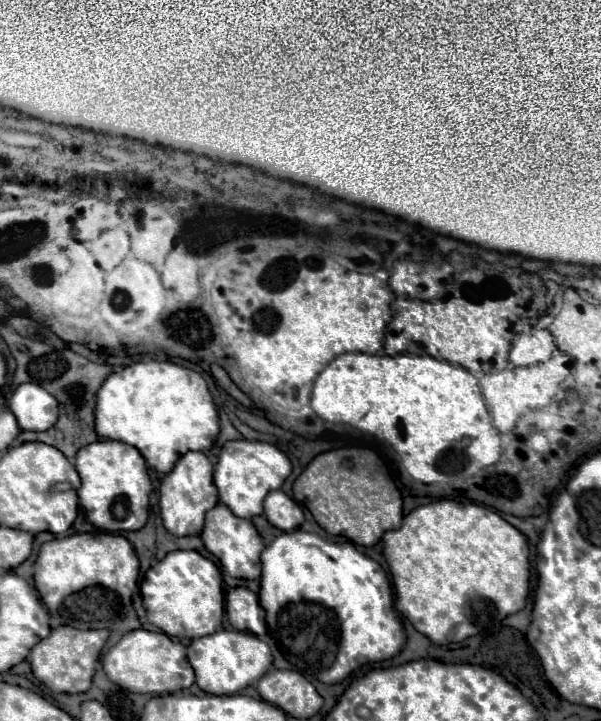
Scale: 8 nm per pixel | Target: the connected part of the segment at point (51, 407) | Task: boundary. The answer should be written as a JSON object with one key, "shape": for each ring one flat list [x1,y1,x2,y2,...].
{"shape":[[23,383,9,399,9,409,23,431,47,431,55,425,57,399,37,383]]}

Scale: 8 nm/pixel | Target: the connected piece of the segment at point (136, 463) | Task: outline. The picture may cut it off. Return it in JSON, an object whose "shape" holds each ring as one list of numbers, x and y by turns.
{"shape":[[97,441,91,443,77,453,75,469,81,477,81,487,77,489,79,505,85,509,89,523,93,523,97,529,103,531,139,531,147,523,147,507,149,507,149,493,151,493,151,479,147,473,145,459,141,453,121,441]]}

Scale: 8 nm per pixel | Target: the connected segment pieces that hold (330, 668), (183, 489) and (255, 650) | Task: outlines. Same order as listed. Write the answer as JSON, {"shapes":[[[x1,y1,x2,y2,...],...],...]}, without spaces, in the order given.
{"shapes":[[[295,529,279,535,261,553,261,591,259,603,267,613,267,627,277,641,285,659,309,679,323,683,339,683,365,663,395,657,405,633,393,609,393,591,383,567,371,557,359,553,351,543,333,543,315,533]],[[189,451,185,453,171,473,165,475,159,489,159,507,163,525,171,535,185,537,185,535,199,535,203,529,205,513,217,505,217,487,213,483,213,465,203,453]],[[215,631,213,635,193,639,187,647,187,659,197,675,197,685,211,695,235,695,241,689,259,681,273,665,269,645,253,633,243,631]]]}

